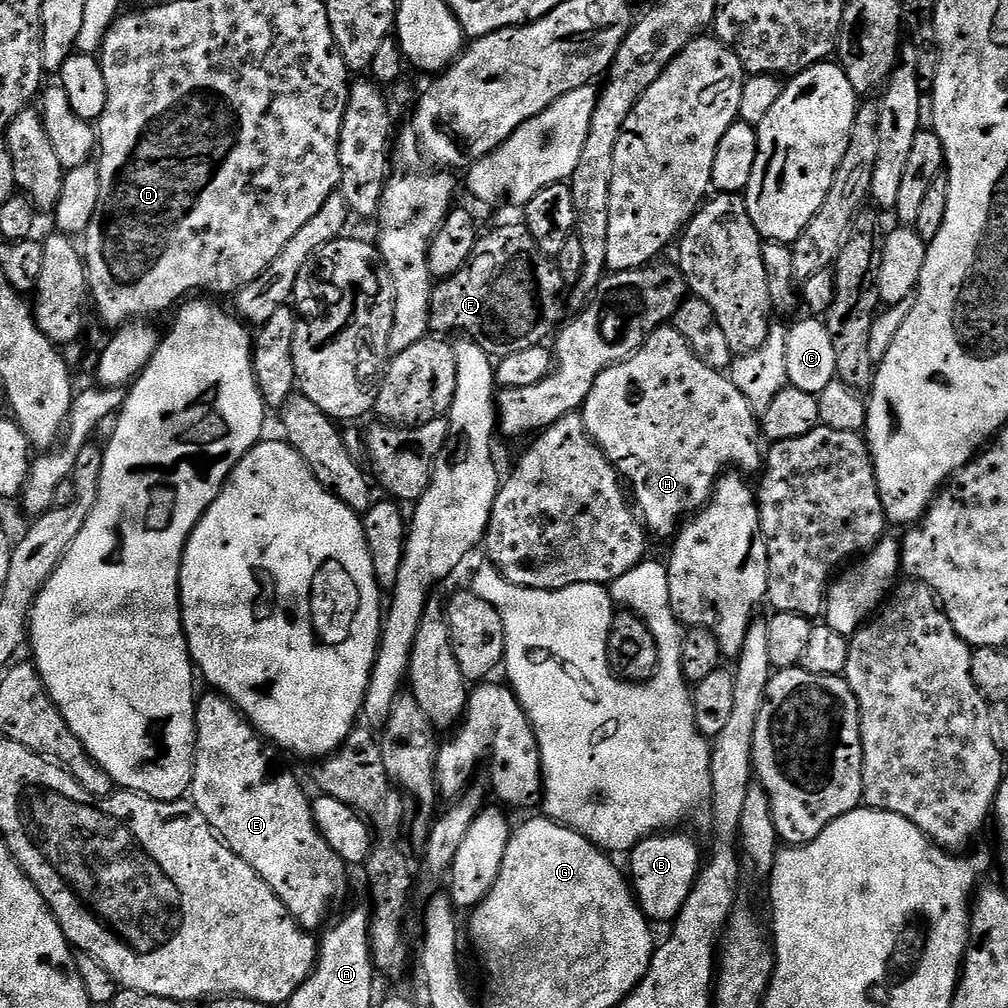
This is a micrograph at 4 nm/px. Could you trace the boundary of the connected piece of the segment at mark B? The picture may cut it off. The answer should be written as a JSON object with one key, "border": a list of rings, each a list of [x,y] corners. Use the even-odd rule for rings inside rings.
{"border":[[[665,830],[648,836],[626,856],[626,872],[634,899],[645,918],[657,925],[676,921],[682,906],[686,906],[686,898],[690,898],[690,890],[694,890],[696,875],[702,867],[702,852],[700,856],[695,842],[680,831],[684,830]]]}

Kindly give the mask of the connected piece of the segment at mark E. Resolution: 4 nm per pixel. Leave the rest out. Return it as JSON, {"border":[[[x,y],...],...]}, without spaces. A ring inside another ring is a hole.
{"border":[[[219,692],[205,693],[196,702],[192,805],[225,846],[274,890],[301,928],[316,930],[340,892],[346,865],[318,830],[312,817],[312,800],[300,789],[299,782],[272,776],[260,733]]]}

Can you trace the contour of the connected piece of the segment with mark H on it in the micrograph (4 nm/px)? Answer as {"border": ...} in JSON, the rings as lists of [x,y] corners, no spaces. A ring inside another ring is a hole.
{"border":[[[671,326],[654,330],[654,334],[650,334],[648,341],[631,358],[624,360],[620,364],[610,366],[606,370],[602,370],[602,374],[598,374],[598,378],[586,398],[582,415],[584,425],[592,441],[603,450],[609,462],[614,465],[617,472],[630,485],[631,491],[634,493],[635,511],[638,513],[645,529],[653,537],[675,537],[681,521],[699,512],[708,503],[708,499],[712,497],[712,489],[716,487],[716,481],[725,475],[727,468],[724,467],[727,464],[737,464],[741,468],[737,469],[744,474],[756,471],[756,473],[759,473],[762,468],[762,448],[760,452],[760,444],[762,445],[762,424],[758,419],[757,412],[751,408],[750,402],[743,396],[742,391],[738,390],[734,382],[723,371],[706,366],[706,362],[702,362],[702,358],[698,358],[694,354],[694,350],[690,350],[686,338],[682,338],[682,334],[678,334],[678,330]]]}

